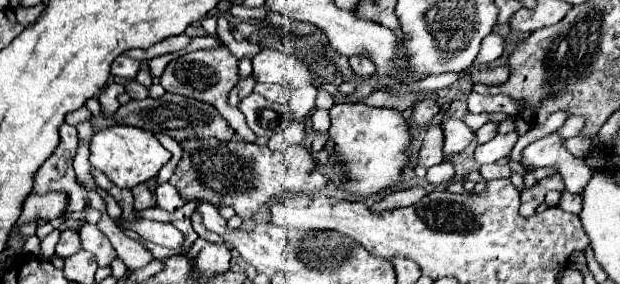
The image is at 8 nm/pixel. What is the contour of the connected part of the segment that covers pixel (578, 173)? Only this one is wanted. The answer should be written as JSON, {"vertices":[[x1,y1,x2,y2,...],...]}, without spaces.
{"vertices":[[551,133,527,145,521,155,521,165,533,167,533,169,539,169,539,167,555,169,563,177,565,189,569,193,581,193,583,185,589,181,593,173,593,169,585,161,575,159,563,147,563,139,557,133]]}

